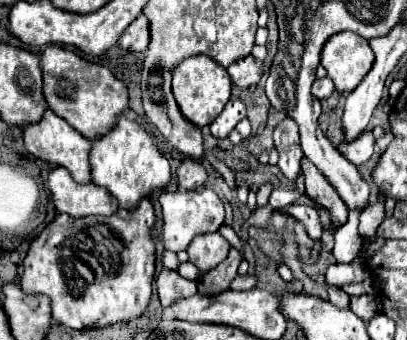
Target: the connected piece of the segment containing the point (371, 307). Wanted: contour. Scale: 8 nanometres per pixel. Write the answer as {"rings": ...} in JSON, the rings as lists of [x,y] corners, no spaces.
{"rings":[[[354,296],[350,298],[350,310],[368,322],[374,314],[378,314],[378,300],[376,296]]]}

